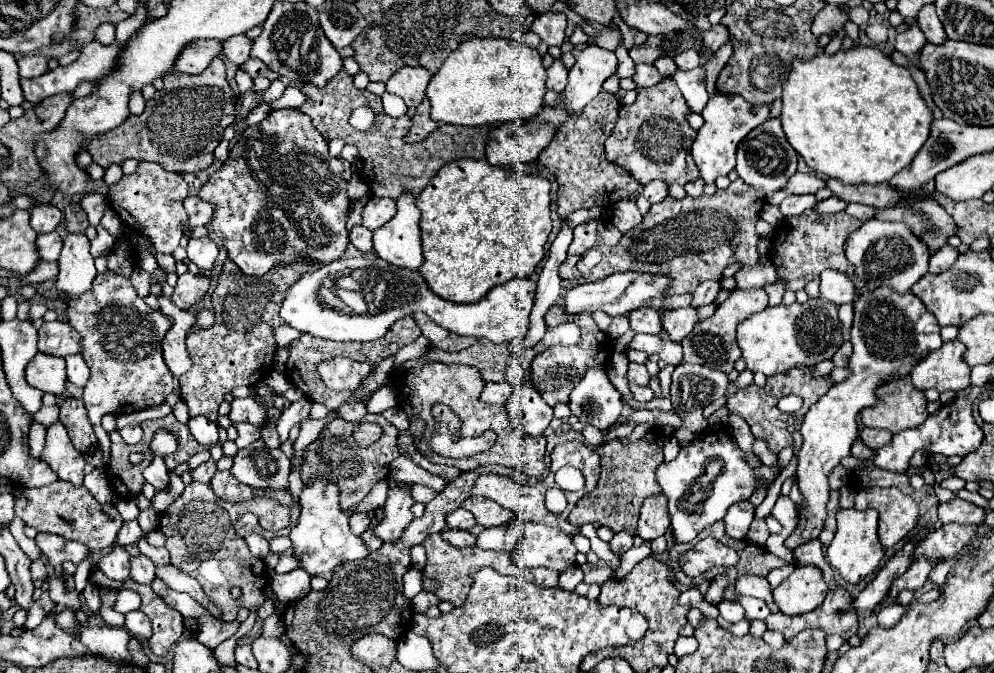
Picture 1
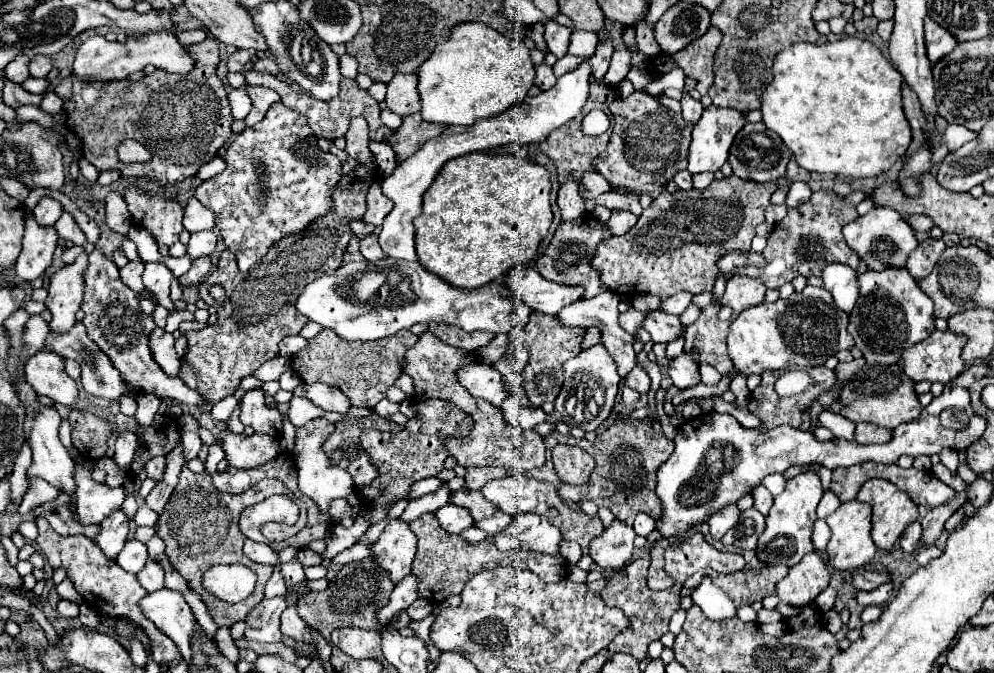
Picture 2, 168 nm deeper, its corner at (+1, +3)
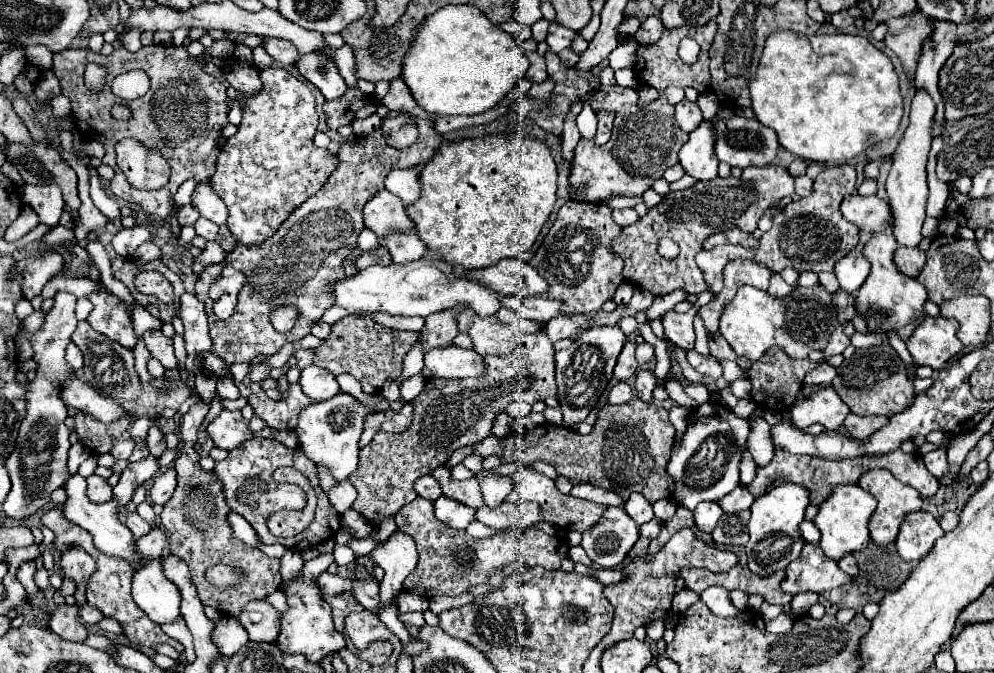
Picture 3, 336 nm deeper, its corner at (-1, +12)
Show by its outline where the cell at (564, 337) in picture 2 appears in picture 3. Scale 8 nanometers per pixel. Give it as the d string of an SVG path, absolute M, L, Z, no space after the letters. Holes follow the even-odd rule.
M521 320L521 334L523 334L523 344L511 352L511 356L485 356L485 374L475 376L475 378L465 378L465 380L445 380L445 378L427 378L423 392L411 402L415 406L413 412L413 422L409 428L401 434L389 434L389 432L377 432L375 438L361 448L359 454L359 466L357 470L349 476L351 484L357 488L357 500L351 504L355 512L359 512L367 522L371 522L373 528L377 528L385 518L395 516L405 504L417 498L417 492L413 488L413 482L425 474L429 474L433 468L445 464L451 454L457 448L463 448L467 444L477 444L483 438L491 434L493 422L503 408L513 402L513 400L525 400L529 404L537 400L545 400L547 396L557 394L557 384L555 384L555 350L551 346L551 340L547 338L545 324L531 322L531 320Z

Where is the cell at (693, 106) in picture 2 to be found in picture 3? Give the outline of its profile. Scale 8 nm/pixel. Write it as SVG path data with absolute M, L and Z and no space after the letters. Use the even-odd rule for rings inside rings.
M681 100L675 106L675 120L677 120L679 128L689 134L703 122L703 116L701 116L701 110L699 110L699 106L695 102Z

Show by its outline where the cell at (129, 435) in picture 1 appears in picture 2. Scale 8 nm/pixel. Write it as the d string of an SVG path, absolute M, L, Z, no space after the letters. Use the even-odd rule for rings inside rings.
M123 431L117 435L117 441L115 441L115 463L121 471L129 471L129 461L135 453L135 447L137 447L137 437L135 433L131 431Z

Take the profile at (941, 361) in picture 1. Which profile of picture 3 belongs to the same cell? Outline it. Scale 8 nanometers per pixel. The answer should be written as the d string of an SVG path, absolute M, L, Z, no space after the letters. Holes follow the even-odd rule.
M927 316L927 320L923 320L907 340L907 350L919 366L941 370L963 350L963 344L955 336L957 328L959 322L953 318Z

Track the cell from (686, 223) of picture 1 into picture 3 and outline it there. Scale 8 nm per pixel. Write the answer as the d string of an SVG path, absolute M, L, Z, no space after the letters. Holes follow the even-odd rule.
M775 164L747 166L739 178L729 176L715 178L711 182L697 182L693 188L669 192L659 206L651 208L635 224L623 228L613 240L613 252L625 262L625 280L637 284L639 288L649 290L655 296L665 296L679 288L689 294L697 294L707 290L703 284L703 274L695 264L695 254L701 252L703 240L715 232L721 232L723 228L741 228L745 232L753 232L765 210L793 192L793 178L785 168ZM663 236L679 244L679 258L669 262L657 254L657 240Z

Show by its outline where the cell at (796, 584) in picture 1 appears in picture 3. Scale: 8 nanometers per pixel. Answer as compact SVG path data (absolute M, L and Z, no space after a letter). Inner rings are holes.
M805 544L799 558L787 566L787 578L781 582L783 592L795 596L799 592L817 592L849 584L851 576L841 572L833 558L827 558L817 544Z

